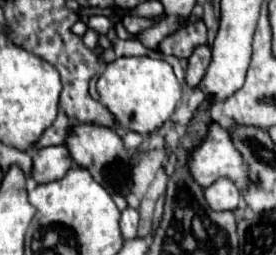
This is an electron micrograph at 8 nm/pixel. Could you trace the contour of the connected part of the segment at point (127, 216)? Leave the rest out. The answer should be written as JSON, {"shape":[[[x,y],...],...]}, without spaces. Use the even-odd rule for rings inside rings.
{"shape":[[[127,207],[127,209],[121,211],[121,221],[119,221],[119,225],[121,225],[121,233],[123,233],[125,239],[133,239],[133,237],[135,237],[135,233],[137,233],[137,223],[139,223],[139,213],[137,213],[137,209]]]}

